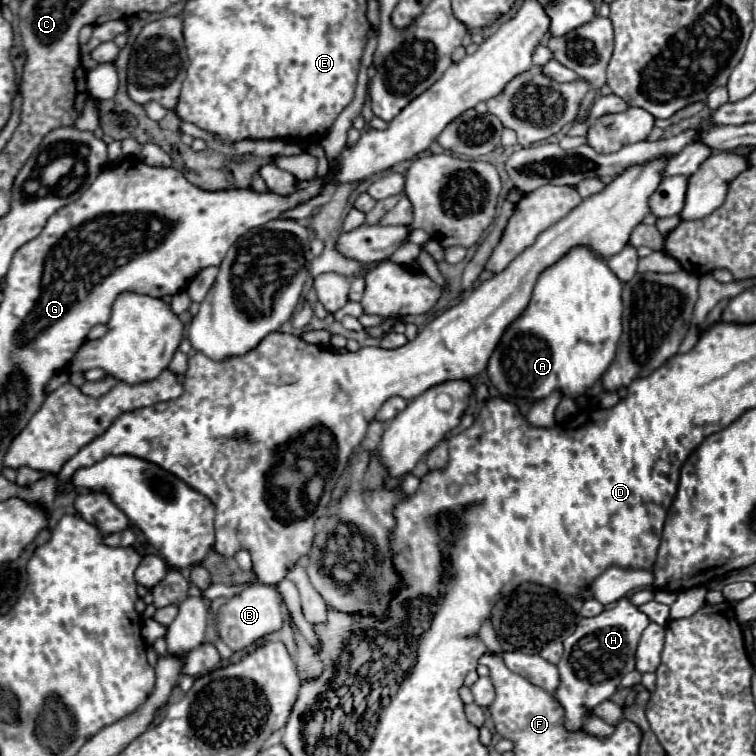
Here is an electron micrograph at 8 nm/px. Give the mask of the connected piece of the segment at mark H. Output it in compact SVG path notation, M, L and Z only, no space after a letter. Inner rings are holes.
M622 596L616 608L604 610L592 618L582 618L576 630L564 640L564 654L556 664L560 674L556 698L566 710L568 728L580 730L586 708L594 708L600 702L608 700L616 692L622 676L636 668L634 652L648 624L648 616L636 610L628 596Z

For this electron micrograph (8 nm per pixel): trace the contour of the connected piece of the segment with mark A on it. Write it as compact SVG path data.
M572 248L564 258L560 258L554 266L540 274L528 308L518 320L514 320L508 326L500 340L500 346L496 346L494 354L490 356L488 378L504 398L512 400L522 396L530 400L542 400L554 390L560 390L564 396L570 396L572 400L580 400L584 398L586 390L596 380L600 380L600 376L614 360L616 346L622 334L620 318L622 282L618 280L618 276L608 268L604 260L592 256L588 248Z

